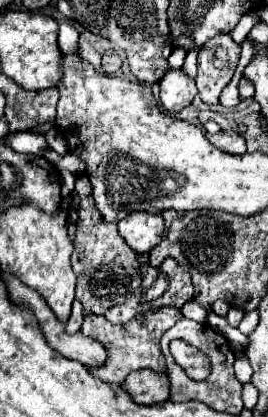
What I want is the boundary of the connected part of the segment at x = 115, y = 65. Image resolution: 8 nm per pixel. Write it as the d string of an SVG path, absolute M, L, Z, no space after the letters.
M115 51L105 53L105 55L103 55L103 71L105 71L107 75L113 75L113 73L119 71L119 69L121 69L121 57L119 57Z

